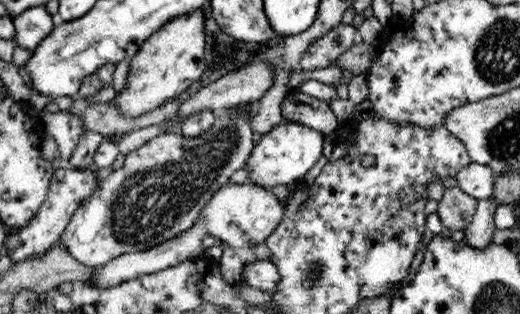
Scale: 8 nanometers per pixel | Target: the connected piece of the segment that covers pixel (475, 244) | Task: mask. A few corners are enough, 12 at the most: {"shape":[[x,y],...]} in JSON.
{"shape":[[491,197],[479,200],[473,220],[464,229],[475,249],[492,242],[496,230]]}

